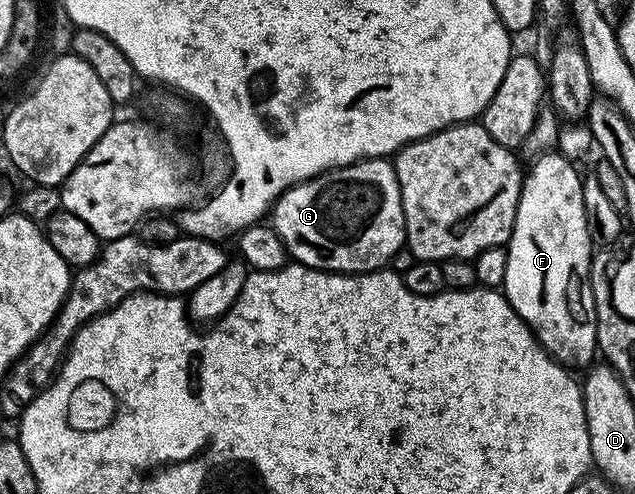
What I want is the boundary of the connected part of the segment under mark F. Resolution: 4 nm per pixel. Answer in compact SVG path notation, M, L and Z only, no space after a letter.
M560 153L541 155L523 175L515 225L507 244L507 277L503 294L515 313L533 330L542 347L566 368L585 369L597 351L597 300L591 282L594 244L587 233L587 213L583 209L582 176Z

